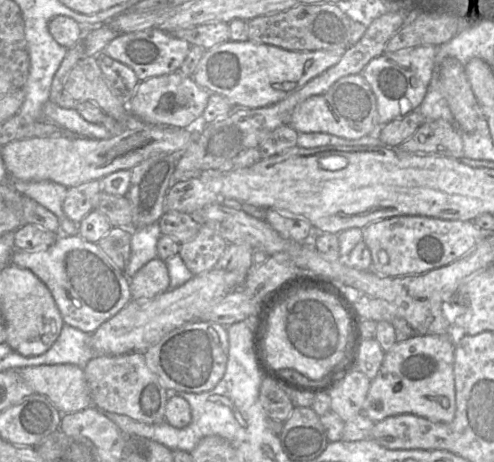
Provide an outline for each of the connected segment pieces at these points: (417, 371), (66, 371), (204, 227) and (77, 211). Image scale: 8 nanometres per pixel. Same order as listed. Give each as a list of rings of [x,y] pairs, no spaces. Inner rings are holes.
[[[415,334],[404,341],[397,341],[389,351],[385,352],[379,372],[371,380],[360,414],[364,414],[374,423],[399,414],[414,414],[432,422],[451,422],[456,412],[454,349],[455,345],[448,334]]]
[[[75,364],[25,366],[8,370],[15,370],[32,387],[34,393],[45,396],[61,414],[78,412],[92,405],[92,398],[85,379],[84,369]]]
[[[202,223],[196,236],[180,244],[178,254],[193,275],[198,275],[216,266],[228,242],[209,225]]]
[[[99,180],[68,188],[62,205],[65,215],[73,222],[80,223],[94,209],[93,198],[100,191],[102,190]]]

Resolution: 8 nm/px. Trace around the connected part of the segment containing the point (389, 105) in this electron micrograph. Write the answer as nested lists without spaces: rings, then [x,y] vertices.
[[[421,45],[405,51],[385,51],[363,69],[361,74],[376,97],[380,127],[419,108],[434,71],[436,47],[438,46]]]

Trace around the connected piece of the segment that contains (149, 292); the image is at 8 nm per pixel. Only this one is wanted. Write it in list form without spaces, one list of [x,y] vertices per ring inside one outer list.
[[[156,257],[142,266],[130,278],[132,299],[151,299],[167,291],[170,276],[164,260]]]

